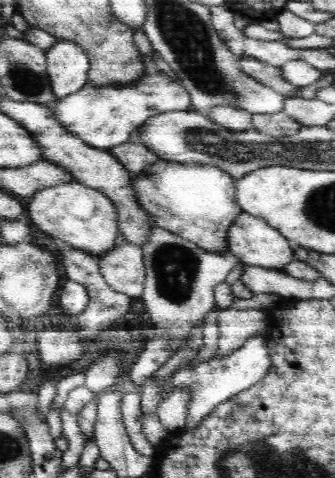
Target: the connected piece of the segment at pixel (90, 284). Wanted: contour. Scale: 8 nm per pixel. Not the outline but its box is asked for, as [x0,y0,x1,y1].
[62,247,134,338]

